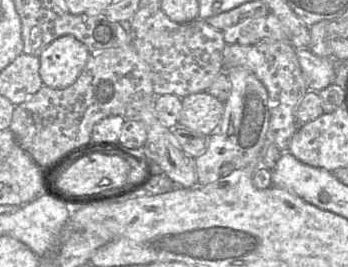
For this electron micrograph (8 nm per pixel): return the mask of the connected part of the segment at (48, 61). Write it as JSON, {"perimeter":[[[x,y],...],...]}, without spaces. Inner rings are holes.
{"perimeter":[[[63,35],[49,43],[39,55],[43,85],[64,89],[72,85],[84,69],[91,52],[73,35]]]}

